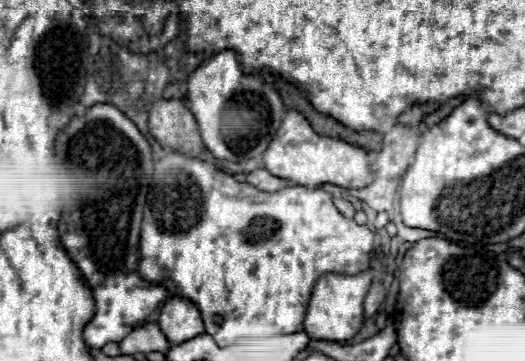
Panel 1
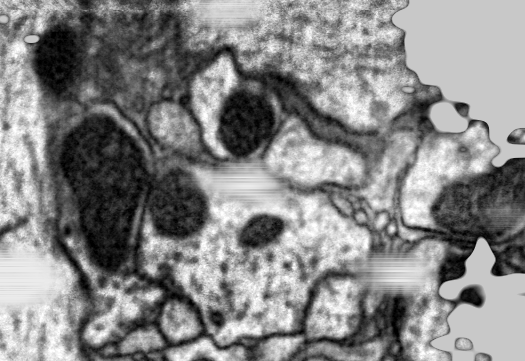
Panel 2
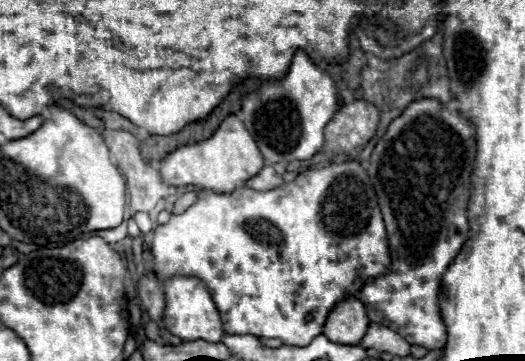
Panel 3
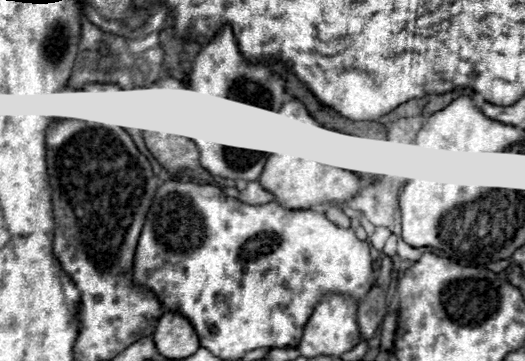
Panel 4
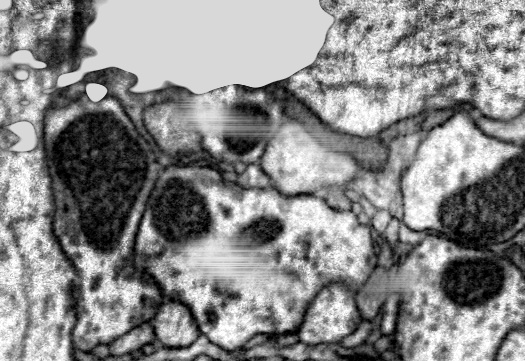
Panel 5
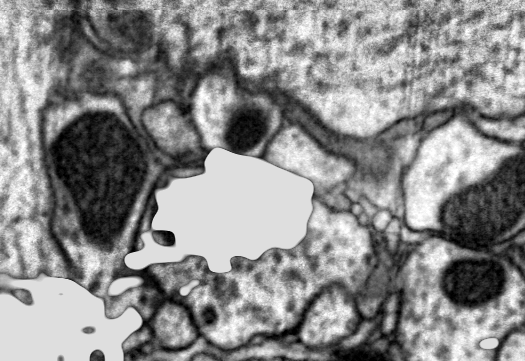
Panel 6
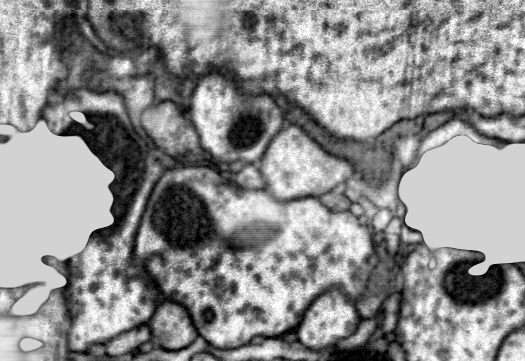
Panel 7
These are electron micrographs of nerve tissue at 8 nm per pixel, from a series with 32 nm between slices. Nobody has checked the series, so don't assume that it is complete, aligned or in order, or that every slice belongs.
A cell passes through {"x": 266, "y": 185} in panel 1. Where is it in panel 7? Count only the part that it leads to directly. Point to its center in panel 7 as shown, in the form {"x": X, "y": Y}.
{"x": 249, "y": 179}

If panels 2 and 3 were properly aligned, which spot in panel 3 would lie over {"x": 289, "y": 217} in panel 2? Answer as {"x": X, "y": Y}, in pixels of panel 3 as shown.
{"x": 235, "y": 217}

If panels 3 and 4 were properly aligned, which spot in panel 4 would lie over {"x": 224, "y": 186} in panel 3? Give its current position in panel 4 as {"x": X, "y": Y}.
{"x": 299, "y": 201}

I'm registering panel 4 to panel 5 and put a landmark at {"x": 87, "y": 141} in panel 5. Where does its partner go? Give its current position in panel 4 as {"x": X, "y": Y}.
{"x": 86, "y": 154}

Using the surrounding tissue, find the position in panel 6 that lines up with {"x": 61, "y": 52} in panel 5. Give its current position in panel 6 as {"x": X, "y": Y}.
{"x": 61, "y": 52}

